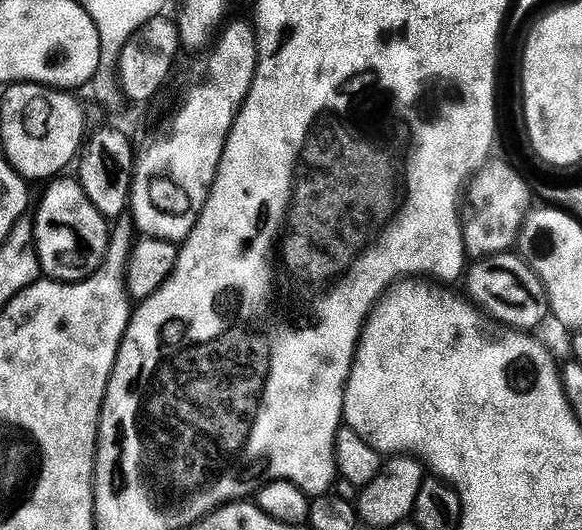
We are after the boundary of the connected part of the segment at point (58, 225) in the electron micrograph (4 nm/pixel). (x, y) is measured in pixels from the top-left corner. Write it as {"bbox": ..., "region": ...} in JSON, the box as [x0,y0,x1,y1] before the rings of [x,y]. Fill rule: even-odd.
{"bbox":[34,177,110,283],"region":[[[57,177],[47,184],[40,208],[34,211],[36,258],[47,278],[58,283],[80,283],[104,264],[108,252],[110,223],[86,197],[75,178]]]}

